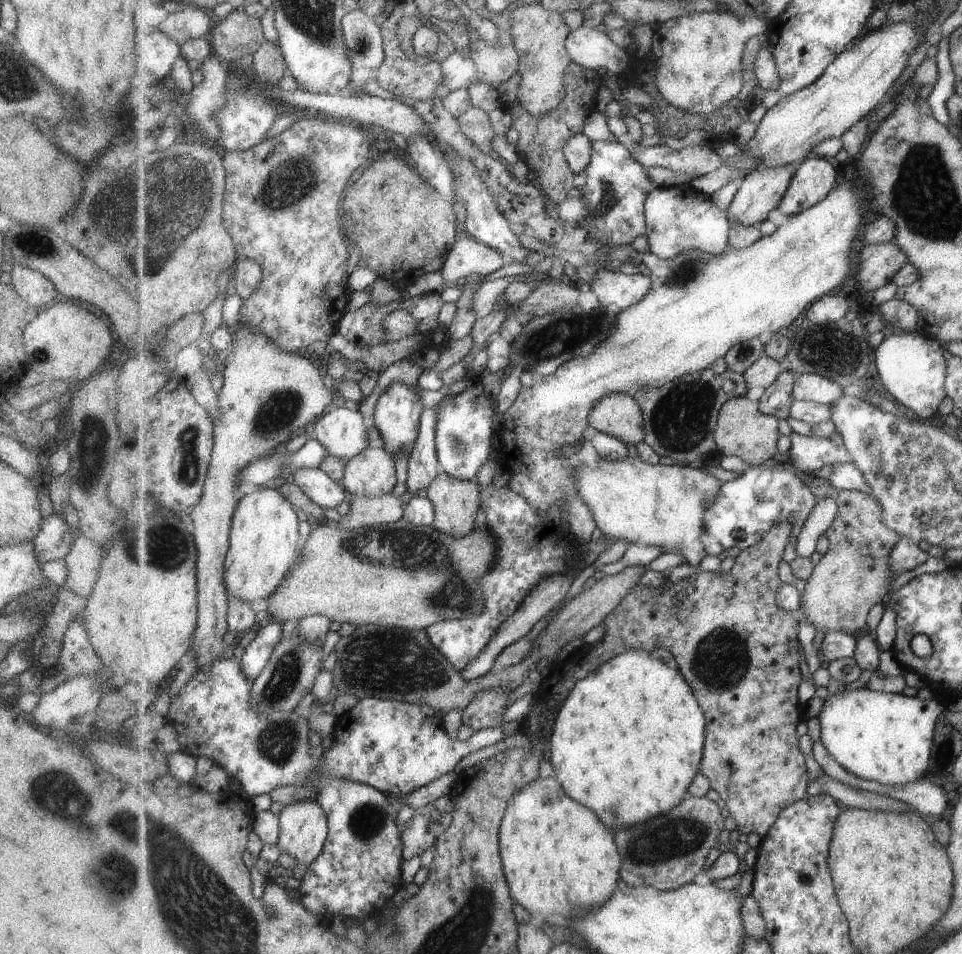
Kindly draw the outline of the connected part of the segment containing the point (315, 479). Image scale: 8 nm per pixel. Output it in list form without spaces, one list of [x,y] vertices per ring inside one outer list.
[[[303,467],[293,476],[309,498],[323,508],[337,508],[345,498],[345,488],[334,481],[321,467]]]

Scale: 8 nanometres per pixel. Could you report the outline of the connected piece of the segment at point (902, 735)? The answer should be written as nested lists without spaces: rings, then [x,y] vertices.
[[[868,687],[852,691],[839,689],[823,702],[817,716],[822,726],[821,741],[841,766],[862,779],[877,781],[884,785],[904,785],[921,780],[921,776],[929,768],[935,726],[943,706],[938,695],[932,699],[919,700],[913,695],[907,697],[900,693],[873,691]]]

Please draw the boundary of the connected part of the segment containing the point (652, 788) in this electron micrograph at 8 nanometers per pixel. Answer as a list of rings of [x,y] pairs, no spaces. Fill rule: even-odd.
[[[633,649],[602,664],[570,692],[552,725],[550,760],[568,795],[593,809],[611,830],[635,827],[667,814],[690,796],[689,786],[702,770],[707,723],[704,708],[674,661],[665,663],[655,652]]]

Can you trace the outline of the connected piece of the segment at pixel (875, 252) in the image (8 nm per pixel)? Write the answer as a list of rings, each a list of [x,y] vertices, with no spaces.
[[[895,242],[866,245],[860,252],[857,282],[861,288],[877,290],[891,283],[908,262],[908,254]]]

